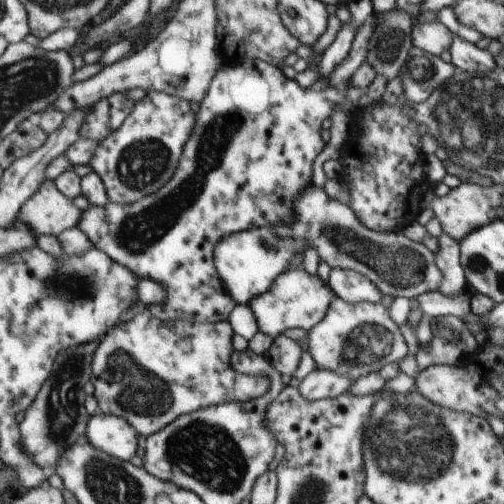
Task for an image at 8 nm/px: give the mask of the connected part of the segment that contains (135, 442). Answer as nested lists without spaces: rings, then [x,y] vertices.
[[[99,413],[90,418],[87,440],[98,449],[127,461],[139,450],[139,433],[126,419],[117,415]]]

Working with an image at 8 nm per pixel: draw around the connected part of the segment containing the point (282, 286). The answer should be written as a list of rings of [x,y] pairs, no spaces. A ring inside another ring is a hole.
[[[291,269],[275,279],[274,286],[265,295],[253,299],[249,307],[253,310],[259,330],[277,338],[287,328],[302,328],[307,333],[326,319],[334,302],[331,286],[320,276],[307,270]]]

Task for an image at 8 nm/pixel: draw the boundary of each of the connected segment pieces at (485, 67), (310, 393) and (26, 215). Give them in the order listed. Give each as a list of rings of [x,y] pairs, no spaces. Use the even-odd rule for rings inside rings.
[[[458,37],[450,45],[451,63],[457,70],[488,73],[497,65],[485,49],[477,48],[473,43],[468,43]]]
[[[315,368],[300,381],[298,388],[307,400],[320,401],[345,394],[353,381],[351,377]]]
[[[46,179],[39,190],[22,206],[18,218],[21,226],[27,226],[31,232],[58,237],[67,229],[77,227],[82,216],[83,211],[57,188],[56,182]]]

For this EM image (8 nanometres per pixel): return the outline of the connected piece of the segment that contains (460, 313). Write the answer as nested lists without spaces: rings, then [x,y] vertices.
[[[465,282],[457,294],[447,296],[433,291],[423,292],[415,297],[422,313],[431,319],[439,315],[453,315],[462,320],[470,312],[470,298],[474,292],[475,289]]]

